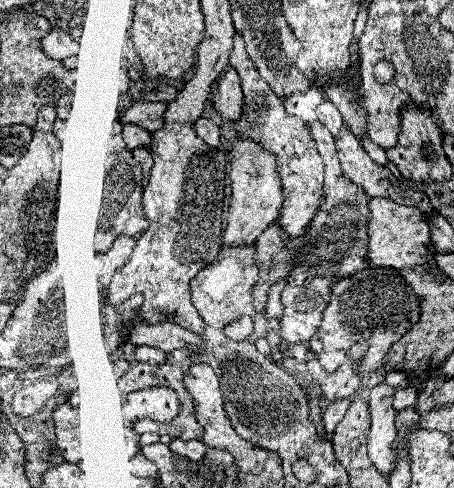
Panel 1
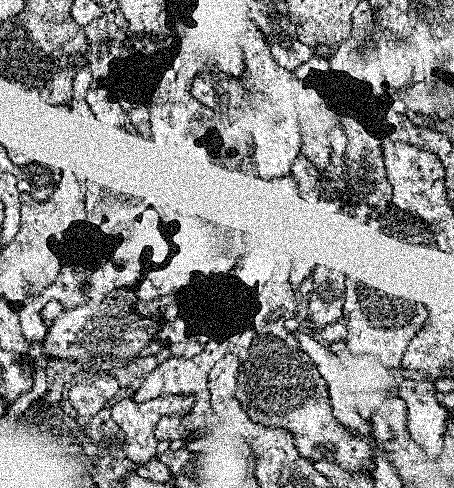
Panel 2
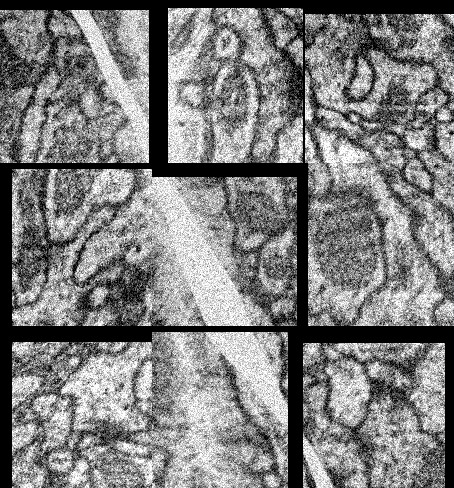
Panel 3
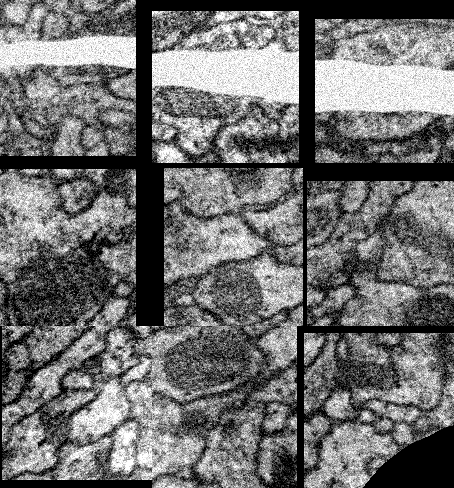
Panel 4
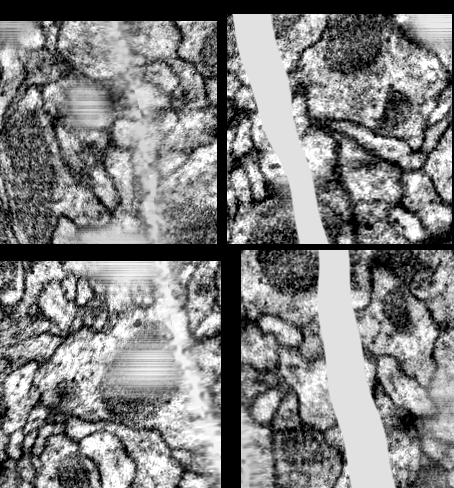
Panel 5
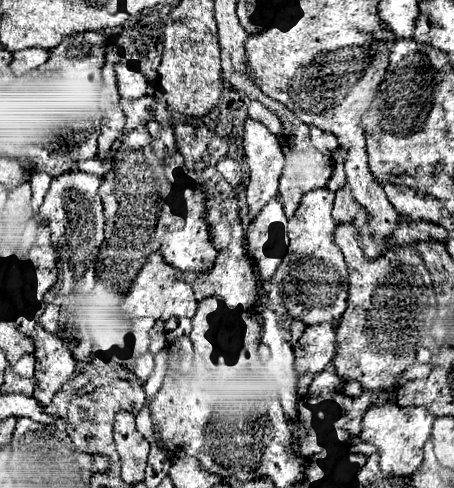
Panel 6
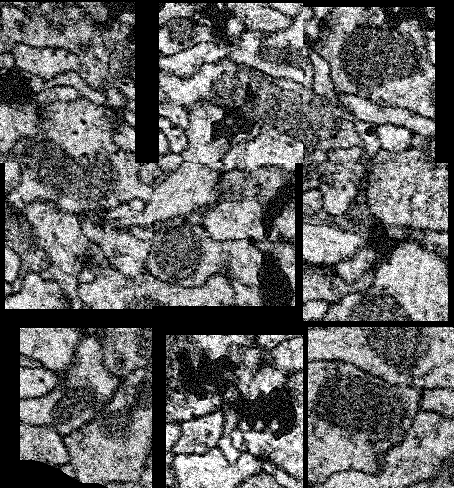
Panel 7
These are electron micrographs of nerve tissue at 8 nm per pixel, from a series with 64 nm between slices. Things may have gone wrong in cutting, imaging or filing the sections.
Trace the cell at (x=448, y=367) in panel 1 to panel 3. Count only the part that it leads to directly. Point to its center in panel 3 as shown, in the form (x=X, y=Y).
(x=447, y=310)

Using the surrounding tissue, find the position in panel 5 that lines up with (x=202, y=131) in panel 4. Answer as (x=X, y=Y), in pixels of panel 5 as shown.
(x=65, y=196)

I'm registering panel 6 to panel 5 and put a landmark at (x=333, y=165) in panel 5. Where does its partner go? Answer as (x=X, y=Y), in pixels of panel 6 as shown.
(x=400, y=235)

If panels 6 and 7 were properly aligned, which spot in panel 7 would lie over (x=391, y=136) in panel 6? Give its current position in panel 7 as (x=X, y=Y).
(x=319, y=385)

